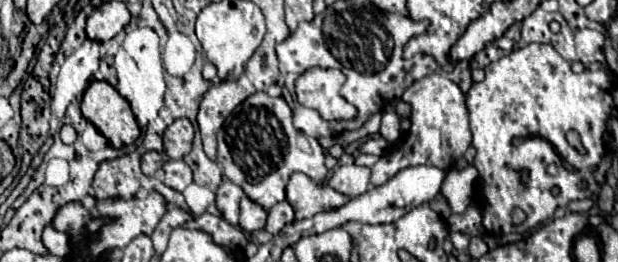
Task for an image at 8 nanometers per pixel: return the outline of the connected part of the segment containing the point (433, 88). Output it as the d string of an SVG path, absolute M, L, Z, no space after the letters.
M429 74L417 82L413 82L401 96L403 102L411 104L411 128L407 136L399 142L397 148L385 152L377 164L371 166L371 184L385 184L391 176L407 166L417 164L433 164L437 168L451 168L455 160L459 160L465 150L471 146L471 130L469 116L465 106L465 96L461 88L451 82L443 74Z

